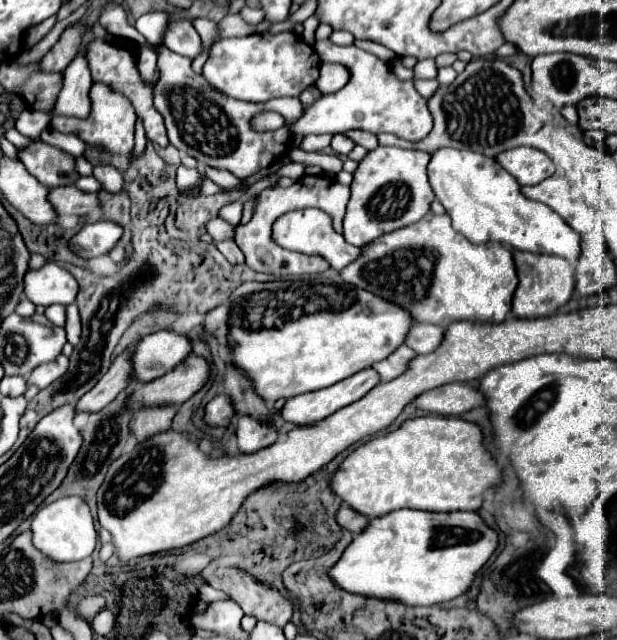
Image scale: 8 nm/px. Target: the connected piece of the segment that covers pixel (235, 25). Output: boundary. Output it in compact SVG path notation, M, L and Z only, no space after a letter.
M224 16L220 22L218 22L218 40L224 40L224 38L230 38L230 36L246 36L246 34L252 33L264 33L272 24L268 20L264 19L258 25L246 24L240 16Z

